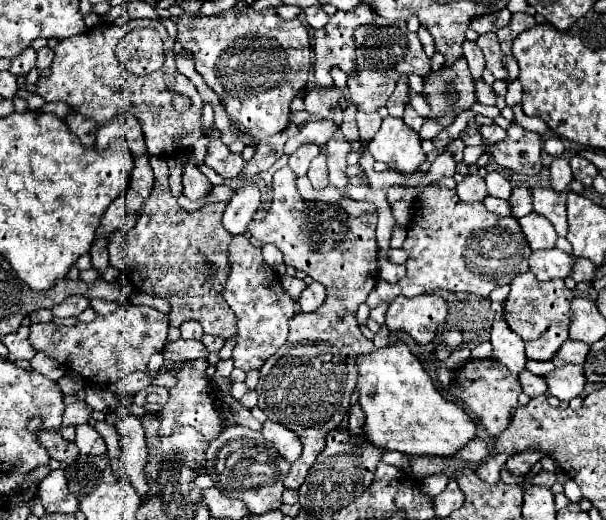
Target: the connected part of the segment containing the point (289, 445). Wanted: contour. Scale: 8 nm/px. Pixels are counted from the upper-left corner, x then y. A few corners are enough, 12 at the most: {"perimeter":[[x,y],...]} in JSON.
{"perimeter":[[265,420],[263,436],[287,462],[301,456],[301,440],[283,424]]}

